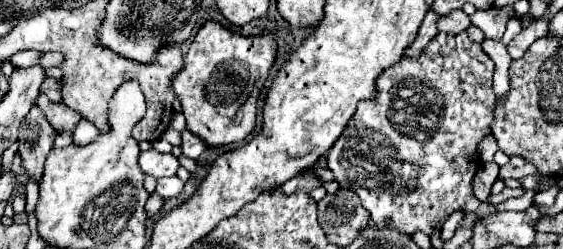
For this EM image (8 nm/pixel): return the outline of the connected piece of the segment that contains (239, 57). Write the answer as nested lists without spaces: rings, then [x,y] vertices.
[[[213,20],[205,22],[185,54],[183,70],[173,80],[173,90],[181,102],[187,130],[197,134],[207,146],[225,146],[249,136],[255,128],[255,108],[263,86],[263,80],[257,82],[257,78],[267,76],[275,54],[277,44],[271,36],[243,36]]]

